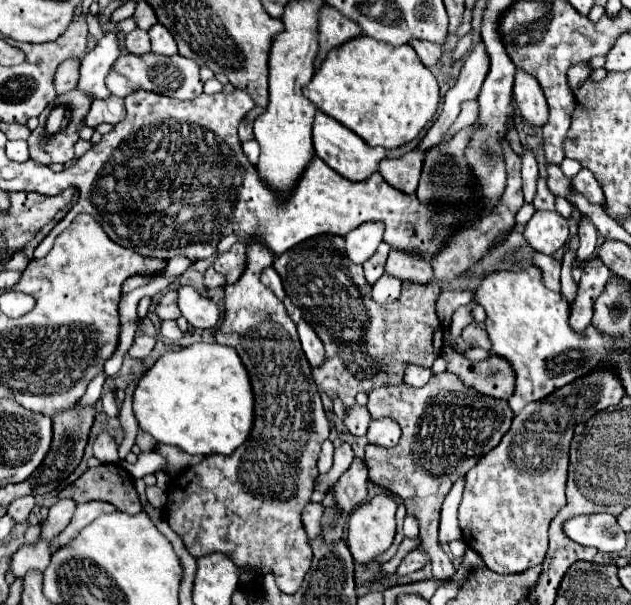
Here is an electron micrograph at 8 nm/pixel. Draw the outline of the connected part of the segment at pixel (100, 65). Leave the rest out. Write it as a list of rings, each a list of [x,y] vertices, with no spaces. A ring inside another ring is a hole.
[[[106,30],[102,40],[98,40],[96,48],[82,58],[78,88],[90,94],[92,98],[108,98],[110,90],[106,88],[104,78],[118,56],[120,56],[118,34],[116,30]]]

